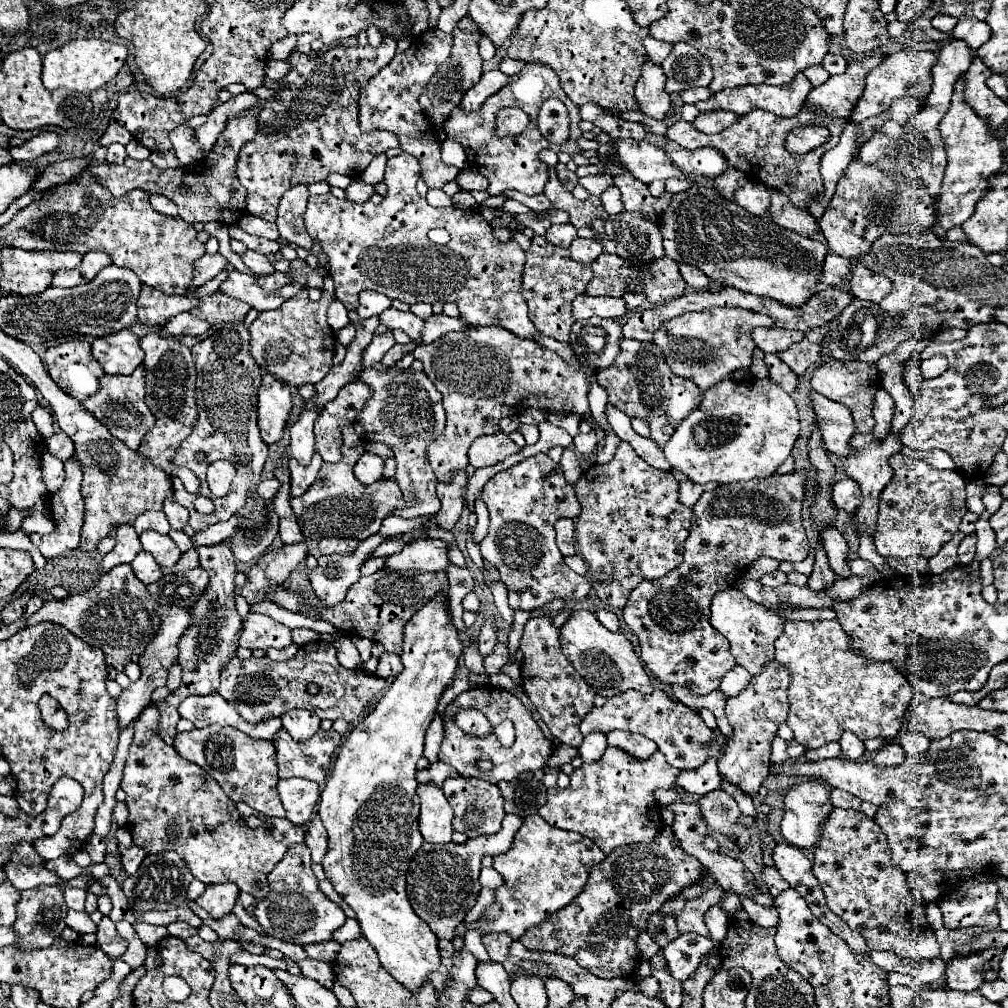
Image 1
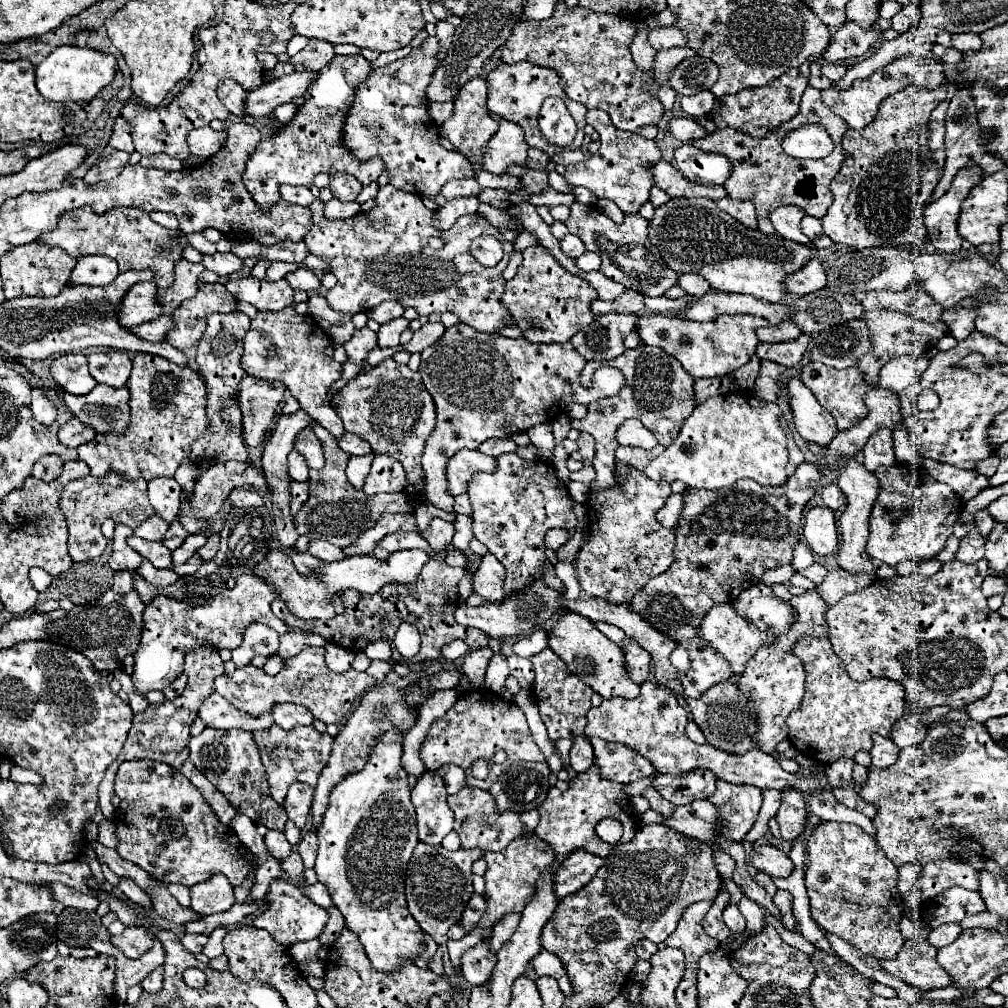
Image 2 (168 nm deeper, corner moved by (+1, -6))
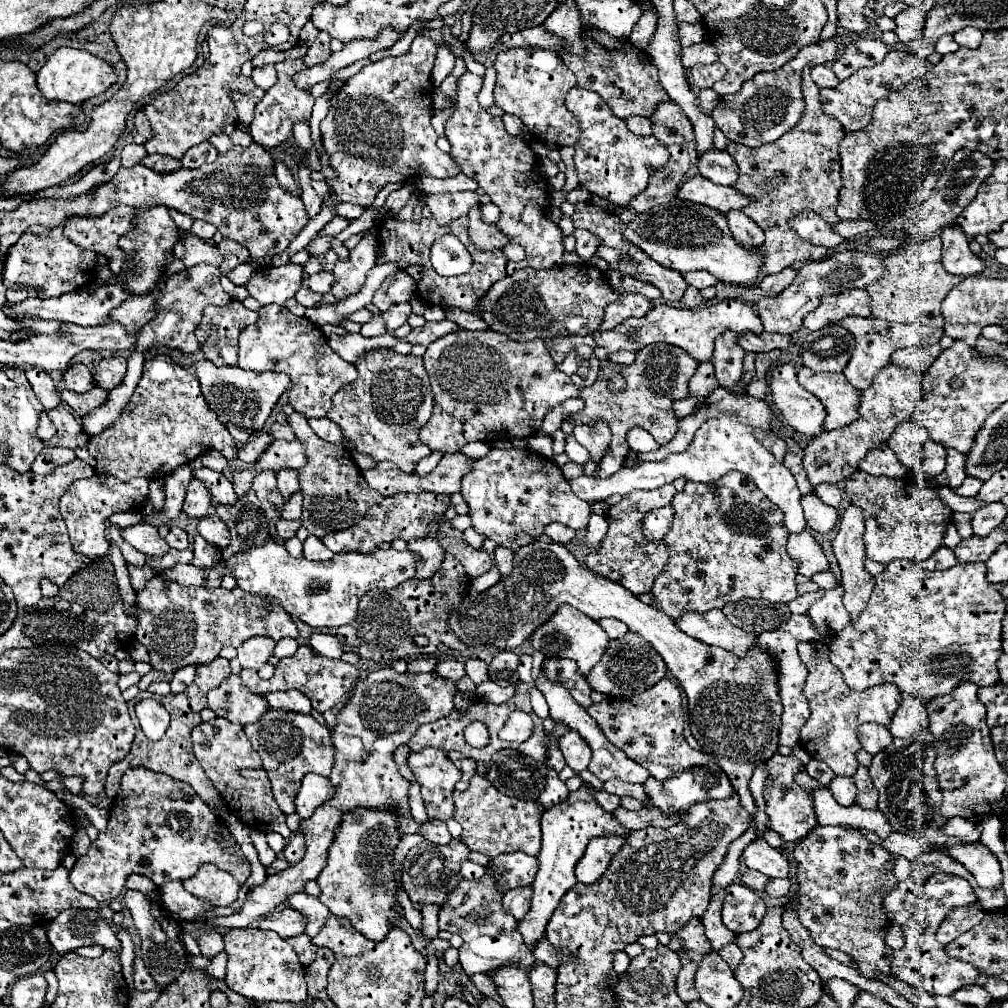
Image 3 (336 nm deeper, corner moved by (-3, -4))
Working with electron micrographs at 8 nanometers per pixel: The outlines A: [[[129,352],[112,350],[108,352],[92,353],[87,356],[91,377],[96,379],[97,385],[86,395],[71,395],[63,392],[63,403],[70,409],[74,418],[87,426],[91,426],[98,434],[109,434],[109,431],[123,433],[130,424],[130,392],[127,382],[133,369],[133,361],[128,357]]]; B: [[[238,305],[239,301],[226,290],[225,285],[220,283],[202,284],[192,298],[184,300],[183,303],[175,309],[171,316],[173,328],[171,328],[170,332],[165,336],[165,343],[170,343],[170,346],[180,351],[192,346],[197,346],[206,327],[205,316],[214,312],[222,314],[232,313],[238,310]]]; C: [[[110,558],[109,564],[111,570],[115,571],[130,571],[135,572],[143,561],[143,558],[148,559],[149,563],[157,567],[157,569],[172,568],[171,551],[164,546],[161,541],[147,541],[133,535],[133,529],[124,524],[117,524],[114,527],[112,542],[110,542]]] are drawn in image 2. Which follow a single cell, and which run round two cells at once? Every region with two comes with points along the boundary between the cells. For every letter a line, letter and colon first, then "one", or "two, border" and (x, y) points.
A: two, border (97, 384), (104, 383), (114, 387), (126, 386)
B: one
C: two, border (132, 535), (126, 539), (126, 542), (142, 558)

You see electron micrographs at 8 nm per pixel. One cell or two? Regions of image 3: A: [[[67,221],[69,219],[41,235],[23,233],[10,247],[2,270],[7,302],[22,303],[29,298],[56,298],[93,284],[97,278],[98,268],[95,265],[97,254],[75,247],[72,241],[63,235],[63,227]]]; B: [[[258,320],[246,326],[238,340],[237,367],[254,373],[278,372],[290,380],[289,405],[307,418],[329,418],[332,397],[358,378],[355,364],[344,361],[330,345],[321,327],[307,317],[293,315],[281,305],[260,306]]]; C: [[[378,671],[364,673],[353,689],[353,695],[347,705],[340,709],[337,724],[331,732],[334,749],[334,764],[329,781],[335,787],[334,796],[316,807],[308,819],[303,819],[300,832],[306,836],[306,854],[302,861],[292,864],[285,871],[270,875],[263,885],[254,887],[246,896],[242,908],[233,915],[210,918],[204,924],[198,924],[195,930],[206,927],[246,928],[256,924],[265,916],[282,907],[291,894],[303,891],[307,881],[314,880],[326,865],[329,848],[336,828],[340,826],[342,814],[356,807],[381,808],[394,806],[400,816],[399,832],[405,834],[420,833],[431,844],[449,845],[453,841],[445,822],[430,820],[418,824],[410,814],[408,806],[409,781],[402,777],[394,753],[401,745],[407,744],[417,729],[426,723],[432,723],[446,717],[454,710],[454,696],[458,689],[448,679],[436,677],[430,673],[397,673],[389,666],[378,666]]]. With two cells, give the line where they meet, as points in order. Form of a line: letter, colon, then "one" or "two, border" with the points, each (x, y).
A: one
B: one
C: one

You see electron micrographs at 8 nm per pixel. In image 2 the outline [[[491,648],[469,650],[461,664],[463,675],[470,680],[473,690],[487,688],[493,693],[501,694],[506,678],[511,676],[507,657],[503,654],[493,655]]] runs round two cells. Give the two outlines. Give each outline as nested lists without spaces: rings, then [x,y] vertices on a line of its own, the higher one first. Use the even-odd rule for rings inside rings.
[[[483,647],[481,649],[469,650],[464,656],[461,664],[463,675],[470,680],[473,690],[484,687],[486,668],[491,657],[493,657],[491,648]]]
[[[495,654],[488,662],[485,673],[484,687],[492,690],[493,693],[501,694],[506,678],[511,676],[507,657],[503,654]]]

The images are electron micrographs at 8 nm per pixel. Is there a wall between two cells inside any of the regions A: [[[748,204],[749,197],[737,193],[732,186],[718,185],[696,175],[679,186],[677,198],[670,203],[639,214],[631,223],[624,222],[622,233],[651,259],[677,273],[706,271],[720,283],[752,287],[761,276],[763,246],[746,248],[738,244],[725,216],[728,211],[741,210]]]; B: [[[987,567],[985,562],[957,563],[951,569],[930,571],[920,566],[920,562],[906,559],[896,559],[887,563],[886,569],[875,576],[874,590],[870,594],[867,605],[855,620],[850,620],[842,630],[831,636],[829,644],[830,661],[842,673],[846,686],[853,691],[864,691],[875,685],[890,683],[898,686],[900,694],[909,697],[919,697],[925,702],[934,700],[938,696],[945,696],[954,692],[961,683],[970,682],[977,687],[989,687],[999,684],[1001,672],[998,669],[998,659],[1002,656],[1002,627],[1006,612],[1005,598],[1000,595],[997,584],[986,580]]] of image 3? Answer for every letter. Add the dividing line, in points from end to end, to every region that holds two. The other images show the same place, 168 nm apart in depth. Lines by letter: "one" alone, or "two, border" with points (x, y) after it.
A: two, border (677, 198), (706, 204), (724, 214)
B: one

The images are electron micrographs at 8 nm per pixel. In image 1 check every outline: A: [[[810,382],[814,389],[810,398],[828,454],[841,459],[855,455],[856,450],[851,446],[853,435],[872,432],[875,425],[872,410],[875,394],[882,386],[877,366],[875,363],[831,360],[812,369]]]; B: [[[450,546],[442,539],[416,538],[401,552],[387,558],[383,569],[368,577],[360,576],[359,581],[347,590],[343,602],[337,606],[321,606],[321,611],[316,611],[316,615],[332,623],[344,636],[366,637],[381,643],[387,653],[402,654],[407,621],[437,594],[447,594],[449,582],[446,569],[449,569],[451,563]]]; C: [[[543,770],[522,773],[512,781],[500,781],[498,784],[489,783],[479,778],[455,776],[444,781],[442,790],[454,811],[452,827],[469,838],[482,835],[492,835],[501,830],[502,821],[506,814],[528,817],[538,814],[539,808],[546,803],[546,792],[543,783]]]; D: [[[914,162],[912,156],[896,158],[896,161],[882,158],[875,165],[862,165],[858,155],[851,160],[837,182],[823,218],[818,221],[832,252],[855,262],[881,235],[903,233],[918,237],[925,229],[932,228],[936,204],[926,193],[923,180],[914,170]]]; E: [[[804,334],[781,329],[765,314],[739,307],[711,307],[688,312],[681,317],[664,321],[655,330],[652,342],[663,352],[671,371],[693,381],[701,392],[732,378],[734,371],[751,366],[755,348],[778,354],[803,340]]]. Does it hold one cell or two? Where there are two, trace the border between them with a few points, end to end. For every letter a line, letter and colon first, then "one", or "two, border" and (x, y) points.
A: two, border (813, 390), (842, 404), (851, 413), (856, 432)
B: two, border (385, 566), (400, 571), (406, 568), (445, 571)
C: two, border (497, 784), (496, 787), (502, 797), (505, 814)
D: one
E: two, border (775, 327), (757, 326), (751, 332), (757, 347)

